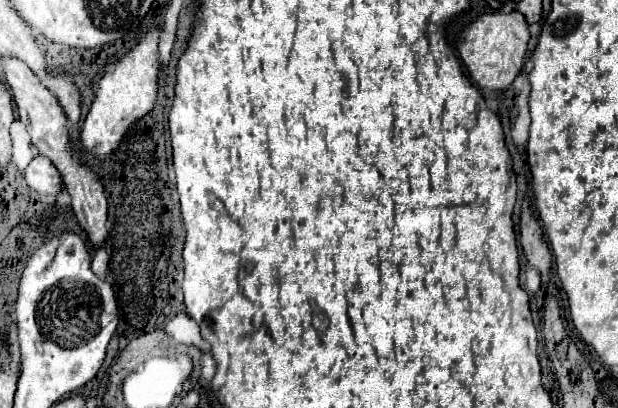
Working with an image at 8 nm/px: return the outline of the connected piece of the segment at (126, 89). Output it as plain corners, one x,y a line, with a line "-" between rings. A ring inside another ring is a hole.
156,26
154,30
150,30
146,34
146,38
134,46
114,68
114,72
106,74
100,80
100,88
96,92
94,104
84,120
82,126
82,146
104,158
110,152
114,152
118,148
118,144
122,142
126,130
132,126
132,122
136,122
138,118
146,116
148,112
152,112
154,102
156,102
156,90
158,90
158,38
162,36
162,26

